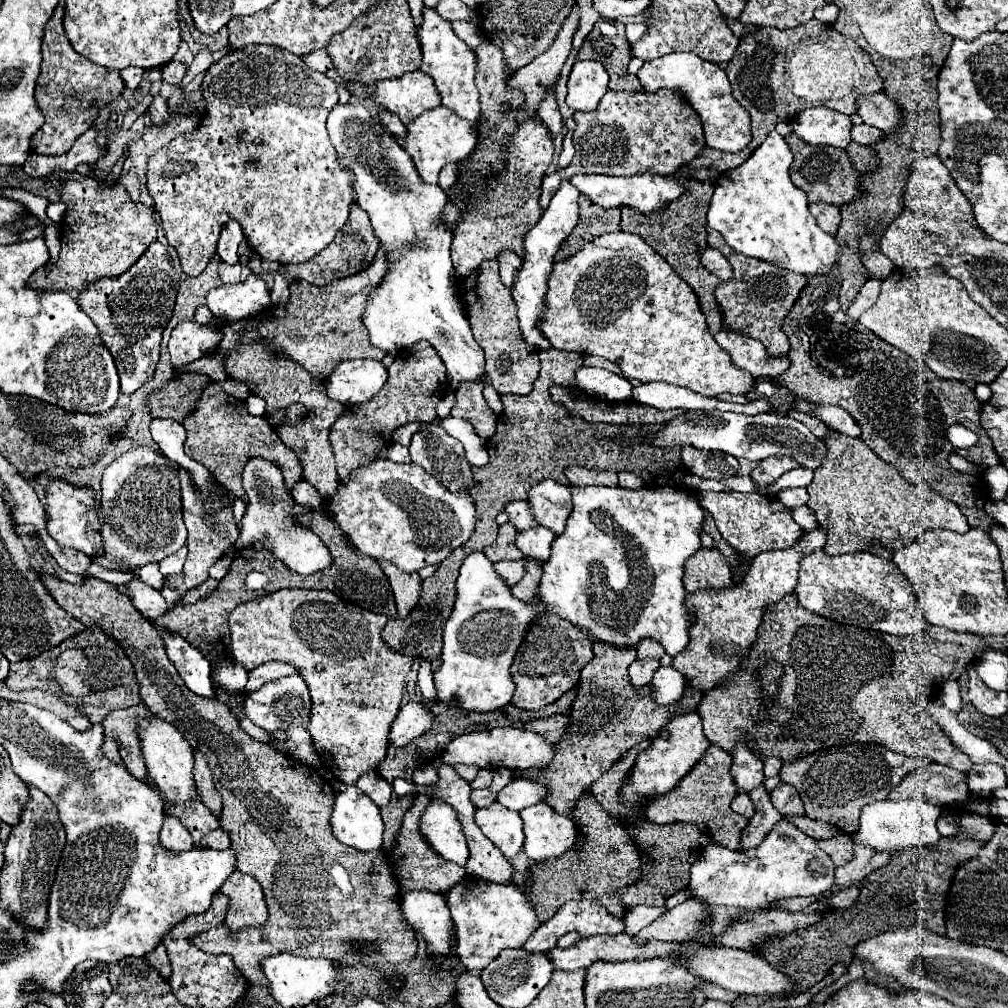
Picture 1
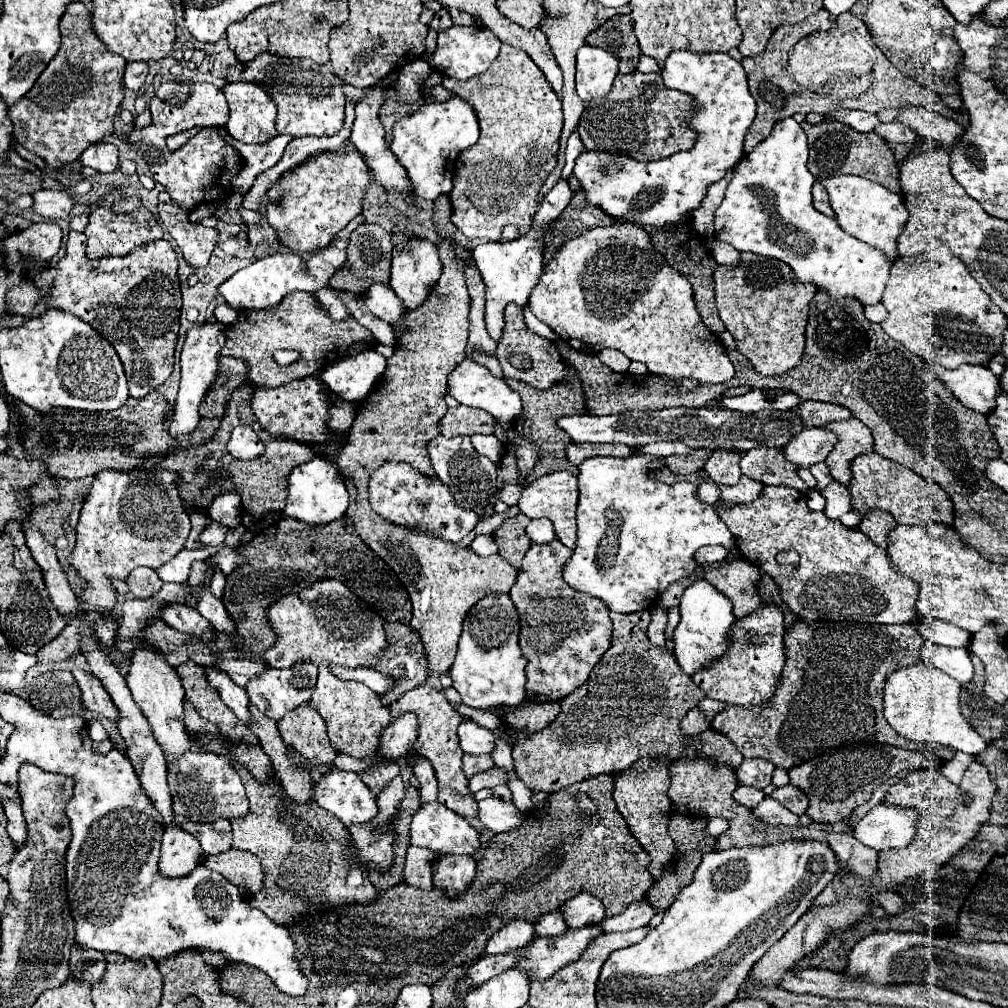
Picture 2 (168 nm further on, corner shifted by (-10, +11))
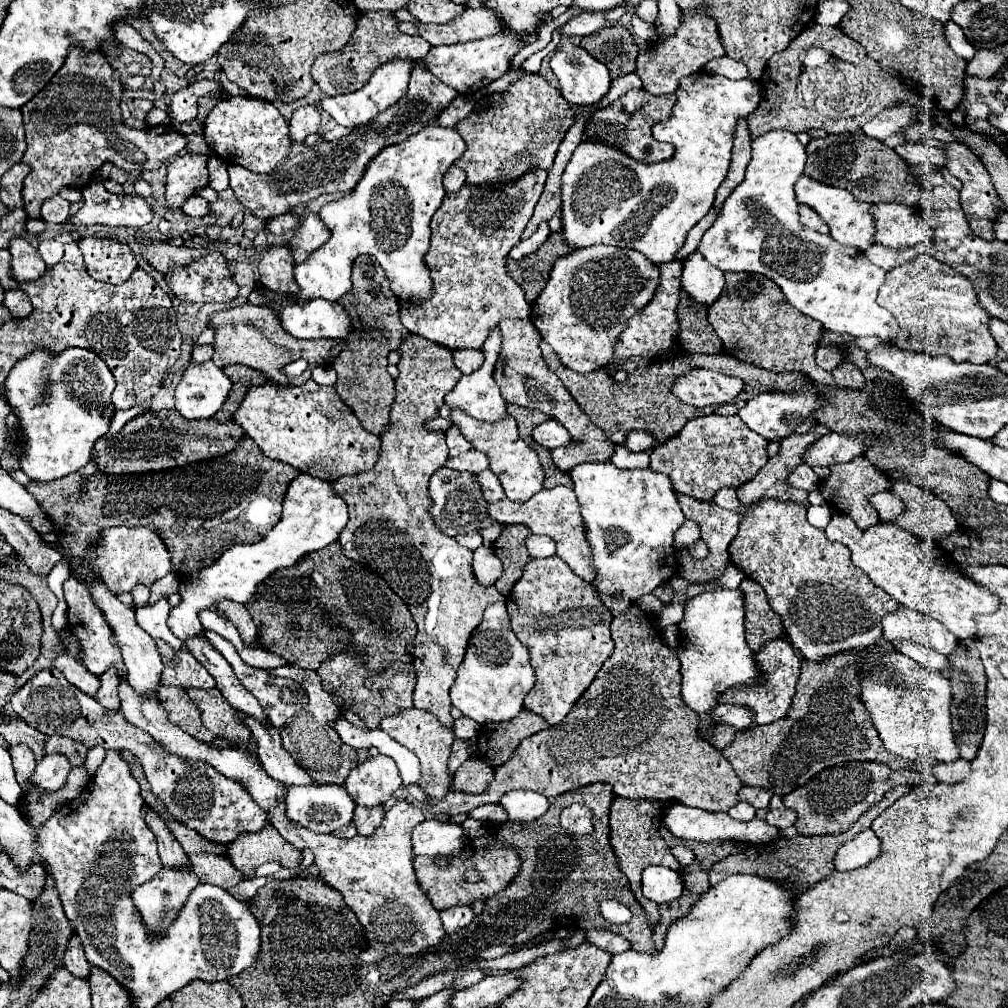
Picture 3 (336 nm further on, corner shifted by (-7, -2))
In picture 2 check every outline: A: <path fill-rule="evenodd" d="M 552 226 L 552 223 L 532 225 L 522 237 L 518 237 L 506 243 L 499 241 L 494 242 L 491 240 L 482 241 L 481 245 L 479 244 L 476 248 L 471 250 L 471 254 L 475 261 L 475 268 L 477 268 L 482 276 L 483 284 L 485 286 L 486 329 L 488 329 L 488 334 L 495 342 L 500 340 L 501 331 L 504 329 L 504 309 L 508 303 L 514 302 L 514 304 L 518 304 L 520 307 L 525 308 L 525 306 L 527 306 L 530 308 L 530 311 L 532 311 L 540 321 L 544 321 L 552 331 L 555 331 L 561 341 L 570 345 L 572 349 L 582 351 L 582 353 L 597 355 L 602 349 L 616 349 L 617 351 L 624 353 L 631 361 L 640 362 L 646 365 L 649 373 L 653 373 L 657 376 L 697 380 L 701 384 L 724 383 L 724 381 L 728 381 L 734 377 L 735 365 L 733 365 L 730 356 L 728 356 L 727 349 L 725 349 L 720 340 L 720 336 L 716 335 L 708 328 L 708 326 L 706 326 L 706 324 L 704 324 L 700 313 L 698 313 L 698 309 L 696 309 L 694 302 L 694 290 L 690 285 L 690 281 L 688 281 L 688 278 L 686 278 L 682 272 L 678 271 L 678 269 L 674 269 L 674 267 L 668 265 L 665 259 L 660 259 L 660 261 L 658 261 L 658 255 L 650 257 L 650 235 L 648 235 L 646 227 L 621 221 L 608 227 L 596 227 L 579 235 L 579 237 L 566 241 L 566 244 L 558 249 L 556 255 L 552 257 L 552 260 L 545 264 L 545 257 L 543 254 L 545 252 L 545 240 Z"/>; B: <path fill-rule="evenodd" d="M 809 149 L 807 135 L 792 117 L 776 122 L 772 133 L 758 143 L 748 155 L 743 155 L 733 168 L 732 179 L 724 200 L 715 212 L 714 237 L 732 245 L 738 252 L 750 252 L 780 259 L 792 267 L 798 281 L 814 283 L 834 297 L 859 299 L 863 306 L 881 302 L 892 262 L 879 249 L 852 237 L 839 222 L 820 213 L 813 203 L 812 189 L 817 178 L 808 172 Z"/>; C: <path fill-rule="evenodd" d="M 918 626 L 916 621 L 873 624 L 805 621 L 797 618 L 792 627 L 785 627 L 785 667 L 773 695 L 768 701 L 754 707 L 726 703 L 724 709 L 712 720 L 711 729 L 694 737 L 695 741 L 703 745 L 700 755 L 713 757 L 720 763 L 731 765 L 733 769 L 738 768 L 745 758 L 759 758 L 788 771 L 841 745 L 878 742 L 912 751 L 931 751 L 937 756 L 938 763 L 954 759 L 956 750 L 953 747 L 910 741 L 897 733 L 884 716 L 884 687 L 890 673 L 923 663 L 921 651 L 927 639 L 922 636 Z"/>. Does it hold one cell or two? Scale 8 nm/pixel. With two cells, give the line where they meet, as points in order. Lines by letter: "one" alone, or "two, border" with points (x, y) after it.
A: two, border (545, 264), (540, 279), (529, 294), (527, 305)
B: one
C: two, border (711, 729), (721, 732), (745, 757)

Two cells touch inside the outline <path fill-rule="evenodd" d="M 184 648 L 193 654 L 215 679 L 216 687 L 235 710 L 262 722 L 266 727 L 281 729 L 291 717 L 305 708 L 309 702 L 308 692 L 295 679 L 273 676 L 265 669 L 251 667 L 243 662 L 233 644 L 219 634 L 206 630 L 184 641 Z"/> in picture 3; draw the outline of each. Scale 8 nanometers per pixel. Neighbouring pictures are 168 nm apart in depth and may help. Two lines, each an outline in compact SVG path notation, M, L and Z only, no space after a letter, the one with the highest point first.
M206 630L203 632L205 639L211 642L211 645L215 647L217 652L223 655L223 658L229 662L231 668L234 670L235 676L240 680L241 685L244 689L251 692L257 700L259 705L263 707L263 710L270 720L272 727L274 729L281 729L283 724L290 721L291 717L295 717L295 714L299 713L300 710L305 708L309 702L308 692L302 687L300 682L295 679L287 679L285 677L273 676L273 674L268 674L265 669L259 669L251 667L250 665L243 662L243 659L239 657L239 654L233 644L225 638L222 638L219 634Z
M203 634L184 641L184 648L189 650L194 658L208 670L215 679L217 689L235 710L244 712L246 716L262 722L266 727L272 727L257 698L244 689L229 662L215 650Z

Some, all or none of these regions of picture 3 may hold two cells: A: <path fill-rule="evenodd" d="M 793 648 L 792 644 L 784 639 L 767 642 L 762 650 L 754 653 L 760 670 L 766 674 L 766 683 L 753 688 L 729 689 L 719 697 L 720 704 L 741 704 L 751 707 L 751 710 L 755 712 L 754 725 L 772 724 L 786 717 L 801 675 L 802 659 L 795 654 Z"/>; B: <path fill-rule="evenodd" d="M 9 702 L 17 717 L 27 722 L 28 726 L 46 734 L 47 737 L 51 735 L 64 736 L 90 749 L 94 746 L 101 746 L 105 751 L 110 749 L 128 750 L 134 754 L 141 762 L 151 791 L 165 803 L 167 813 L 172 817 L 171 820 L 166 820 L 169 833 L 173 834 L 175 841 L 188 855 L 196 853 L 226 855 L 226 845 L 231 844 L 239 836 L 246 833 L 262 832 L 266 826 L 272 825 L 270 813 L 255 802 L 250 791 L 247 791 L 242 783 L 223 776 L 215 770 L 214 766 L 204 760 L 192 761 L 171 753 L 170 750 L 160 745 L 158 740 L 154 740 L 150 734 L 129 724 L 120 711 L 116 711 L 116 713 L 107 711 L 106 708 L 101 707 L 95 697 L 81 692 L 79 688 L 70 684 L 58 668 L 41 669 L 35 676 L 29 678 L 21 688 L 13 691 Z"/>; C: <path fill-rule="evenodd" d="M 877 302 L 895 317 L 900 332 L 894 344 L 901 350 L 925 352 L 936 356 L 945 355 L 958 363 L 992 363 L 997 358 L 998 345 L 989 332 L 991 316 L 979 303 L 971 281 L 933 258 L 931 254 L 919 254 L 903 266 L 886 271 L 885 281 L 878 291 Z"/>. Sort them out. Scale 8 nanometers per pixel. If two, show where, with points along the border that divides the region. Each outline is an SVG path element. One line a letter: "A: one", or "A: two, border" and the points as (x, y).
A: one
B: two, border (172, 819), (190, 827), (212, 842), (215, 841), (225, 845)
C: one

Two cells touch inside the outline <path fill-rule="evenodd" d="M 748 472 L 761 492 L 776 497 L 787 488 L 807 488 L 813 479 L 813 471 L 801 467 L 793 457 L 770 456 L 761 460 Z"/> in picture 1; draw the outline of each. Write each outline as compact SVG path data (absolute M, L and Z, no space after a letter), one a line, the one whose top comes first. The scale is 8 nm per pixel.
M770 456L768 459L761 460L757 465L748 474L754 479L761 492L766 492L767 486L785 472L801 468L801 465L790 456Z
M795 468L788 472L780 478L774 480L767 486L766 494L776 497L778 492L786 490L787 488L807 488L813 479L813 471L808 470L808 468Z

